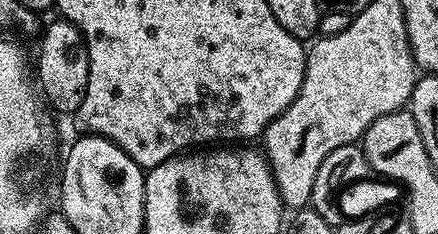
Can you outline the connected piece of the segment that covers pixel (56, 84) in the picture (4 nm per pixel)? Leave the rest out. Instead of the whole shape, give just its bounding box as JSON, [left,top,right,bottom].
[37,21,92,115]

